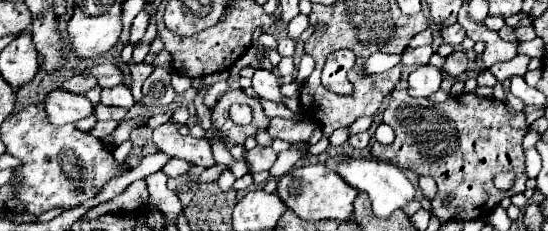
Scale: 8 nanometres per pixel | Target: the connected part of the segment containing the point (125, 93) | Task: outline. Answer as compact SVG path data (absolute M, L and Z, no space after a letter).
M126 84L112 86L112 88L102 88L102 100L100 102L106 104L106 106L122 106L126 110L130 110L134 106L132 92Z

